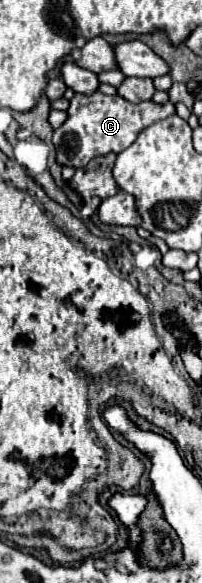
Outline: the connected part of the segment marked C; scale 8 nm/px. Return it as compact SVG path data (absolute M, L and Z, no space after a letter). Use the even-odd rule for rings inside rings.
M96 90L92 92L92 96L74 94L66 114L68 114L66 122L60 128L56 128L52 134L52 144L56 148L56 162L60 166L82 168L96 156L120 154L122 150L126 150L136 140L136 136L144 128L148 128L148 124L154 124L156 120L162 120L166 116L172 116L174 104L168 102L166 106L160 106L160 104L154 104L152 100L132 104L118 94L106 96L100 90Z

